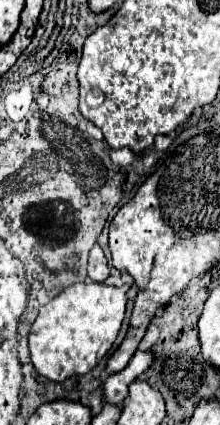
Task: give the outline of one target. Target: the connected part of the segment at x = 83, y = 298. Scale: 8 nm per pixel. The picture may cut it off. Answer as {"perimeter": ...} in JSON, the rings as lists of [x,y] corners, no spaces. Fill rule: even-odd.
{"perimeter":[[[74,283],[66,287],[60,295],[56,295],[50,303],[46,303],[40,309],[36,321],[32,323],[28,337],[30,355],[36,371],[50,381],[64,381],[72,375],[86,375],[88,371],[92,371],[112,349],[112,343],[118,337],[118,331],[126,315],[126,291],[126,287],[110,287],[104,283]]]}

